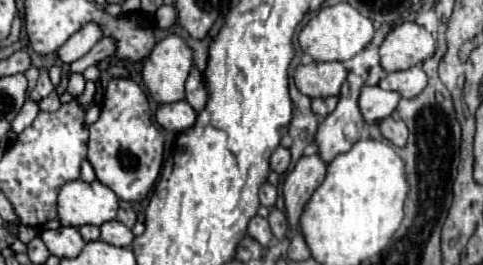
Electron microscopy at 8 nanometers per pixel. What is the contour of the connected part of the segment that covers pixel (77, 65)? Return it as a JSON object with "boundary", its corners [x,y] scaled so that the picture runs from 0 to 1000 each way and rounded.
{"boundary":[[[215,136],[178,211],[170,211],[170,219],[157,226],[157,234],[149,234],[149,242],[145,242],[145,264],[149,264],[149,272],[174,272],[182,249],[203,242],[207,226],[232,219],[236,196],[240,196],[240,151],[232,151],[228,136]]]}

